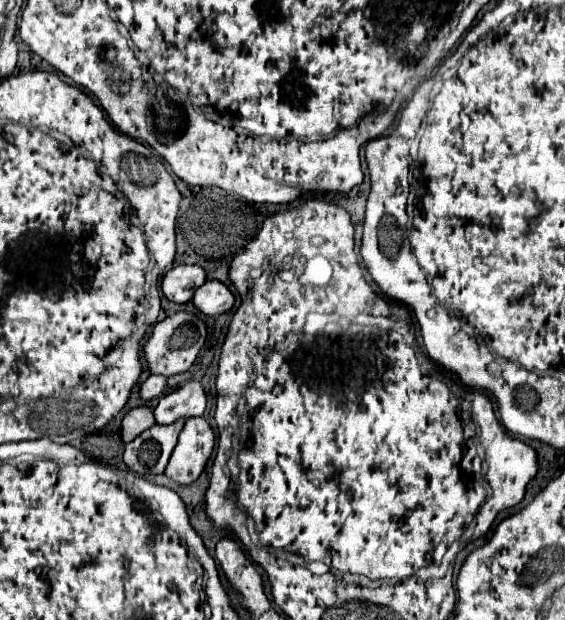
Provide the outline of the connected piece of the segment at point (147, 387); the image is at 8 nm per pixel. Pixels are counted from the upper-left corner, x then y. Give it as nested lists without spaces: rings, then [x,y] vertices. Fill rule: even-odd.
[[[148,377],[142,385],[140,385],[140,399],[142,401],[152,401],[156,397],[162,395],[162,391],[166,391],[166,379],[164,377]]]

